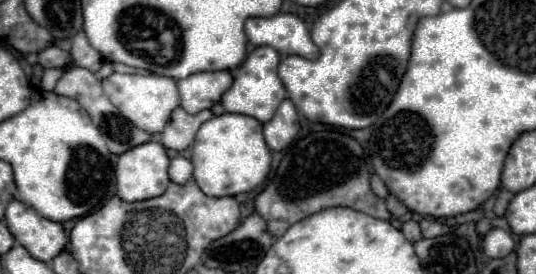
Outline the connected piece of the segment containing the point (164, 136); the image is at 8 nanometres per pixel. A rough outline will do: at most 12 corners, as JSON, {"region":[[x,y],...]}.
{"region":[[175,108],[159,142],[171,150],[185,150],[211,110],[187,114]]}

